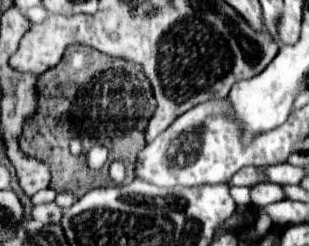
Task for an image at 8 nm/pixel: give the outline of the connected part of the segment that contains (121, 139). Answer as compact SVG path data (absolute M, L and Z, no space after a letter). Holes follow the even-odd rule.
M74 44L74 46L66 48L62 60L54 68L50 68L38 76L36 92L38 92L38 108L30 116L30 120L26 120L22 136L18 138L18 144L26 156L48 164L50 172L52 172L52 180L50 180L52 190L66 192L68 182L76 182L76 174L72 174L74 164L72 164L72 168L68 166L70 152L66 152L70 140L76 136L82 140L84 152L88 148L92 148L94 144L102 144L110 150L110 158L122 160L128 168L132 168L138 152L146 144L144 142L144 128L146 128L146 124L152 118L154 108L156 108L156 100L152 96L150 82L146 80L146 76L138 64L122 60L122 58L106 56L106 54L102 54L90 46ZM50 118L58 118L58 122L50 126Z

